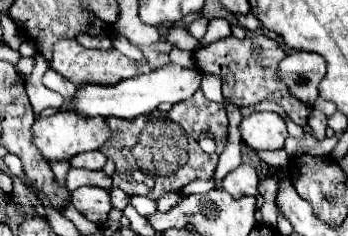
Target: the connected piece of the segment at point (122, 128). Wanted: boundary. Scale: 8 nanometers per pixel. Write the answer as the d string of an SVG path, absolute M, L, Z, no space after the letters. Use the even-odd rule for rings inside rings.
M197 90L187 102L175 104L169 112L151 112L143 114L141 118L133 120L123 120L123 118L109 118L107 120L113 134L111 138L99 148L107 158L111 158L117 164L113 178L113 188L121 188L123 192L131 194L131 174L129 170L123 168L123 156L131 160L135 168L139 168L143 174L151 176L155 180L155 186L149 190L149 198L157 200L165 192L171 190L181 190L187 186L191 180L209 180L217 168L219 154L223 152L227 144L227 116L225 116L225 106L219 102L211 102L203 96L201 90ZM203 130L209 130L217 142L217 152L215 154L205 154L197 138ZM159 166L161 166L161 186L159 186Z

